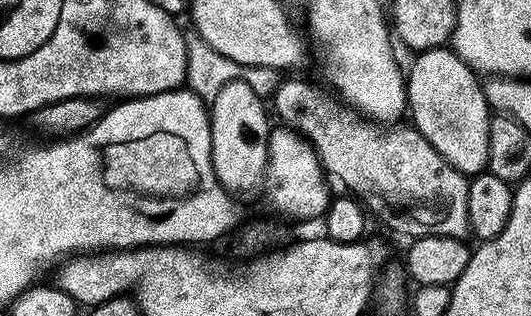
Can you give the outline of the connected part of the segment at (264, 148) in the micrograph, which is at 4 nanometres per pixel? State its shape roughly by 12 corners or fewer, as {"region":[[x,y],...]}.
{"region":[[233,81],[208,107],[213,167],[234,196],[266,185],[266,103]]}

